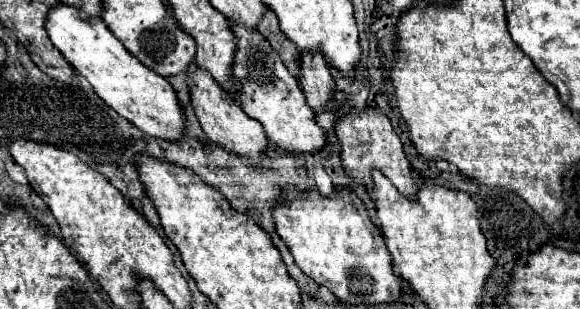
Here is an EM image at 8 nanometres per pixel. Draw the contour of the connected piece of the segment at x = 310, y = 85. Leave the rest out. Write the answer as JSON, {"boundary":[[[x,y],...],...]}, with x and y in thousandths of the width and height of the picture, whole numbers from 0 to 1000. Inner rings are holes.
{"boundary":[[[550,168],[522,175],[516,272],[529,317],[529,337],[536,343],[536,356],[543,369],[564,356],[564,337],[571,330],[571,317],[581,291],[571,227]]]}

